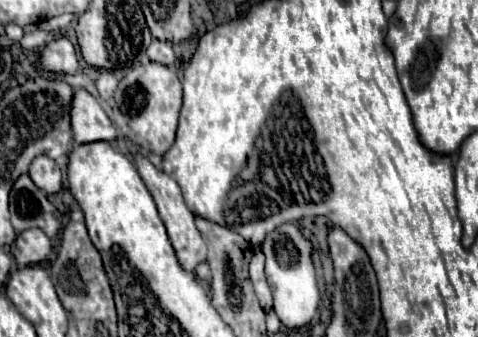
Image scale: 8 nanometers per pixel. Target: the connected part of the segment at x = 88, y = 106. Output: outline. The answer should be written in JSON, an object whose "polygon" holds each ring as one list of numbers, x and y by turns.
{"polygon":[[74,89,70,125,72,137,78,145,92,141,114,141,118,137,116,127,110,123,96,97,92,97,84,89]]}

